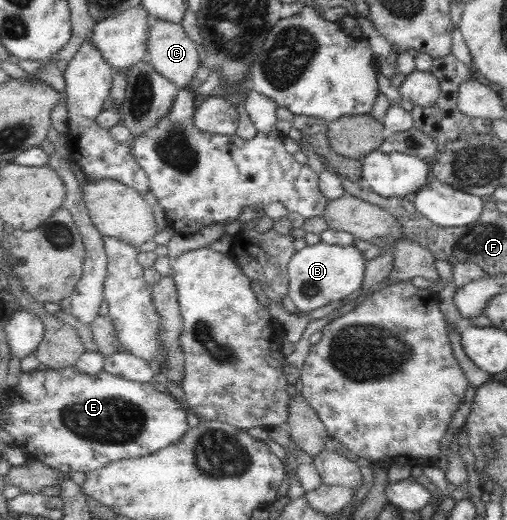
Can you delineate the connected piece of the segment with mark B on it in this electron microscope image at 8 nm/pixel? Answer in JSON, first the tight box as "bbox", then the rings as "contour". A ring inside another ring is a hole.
{"bbox":[290,241,367,312],"contour":[[[323,241],[306,245],[290,261],[290,299],[301,312],[315,312],[333,301],[350,299],[363,288],[367,262],[355,245],[342,246]]]}

